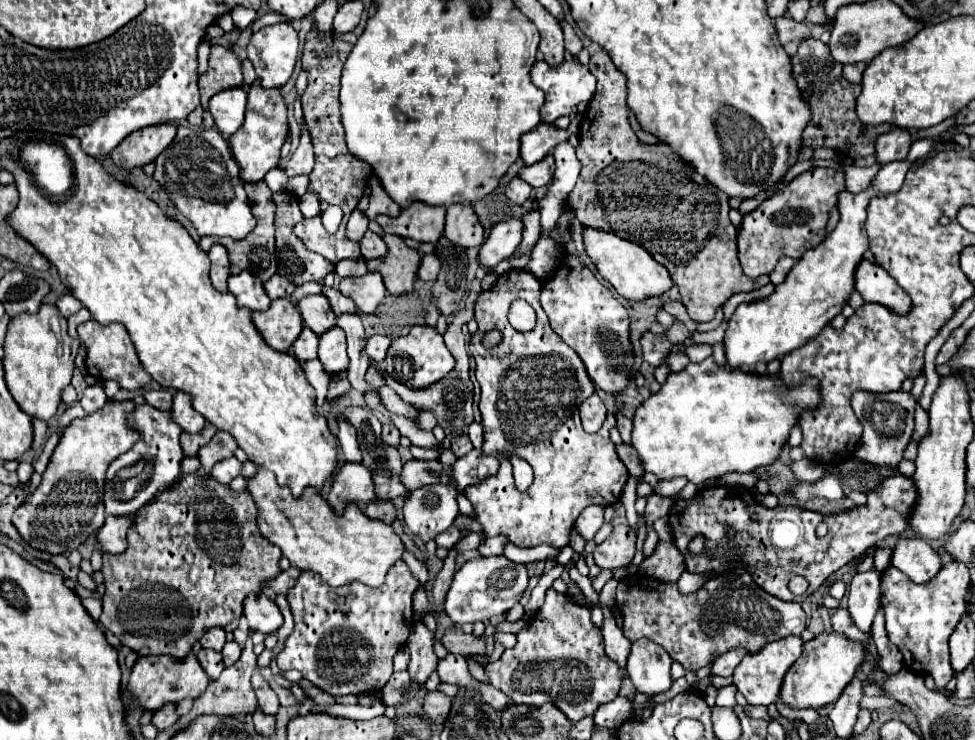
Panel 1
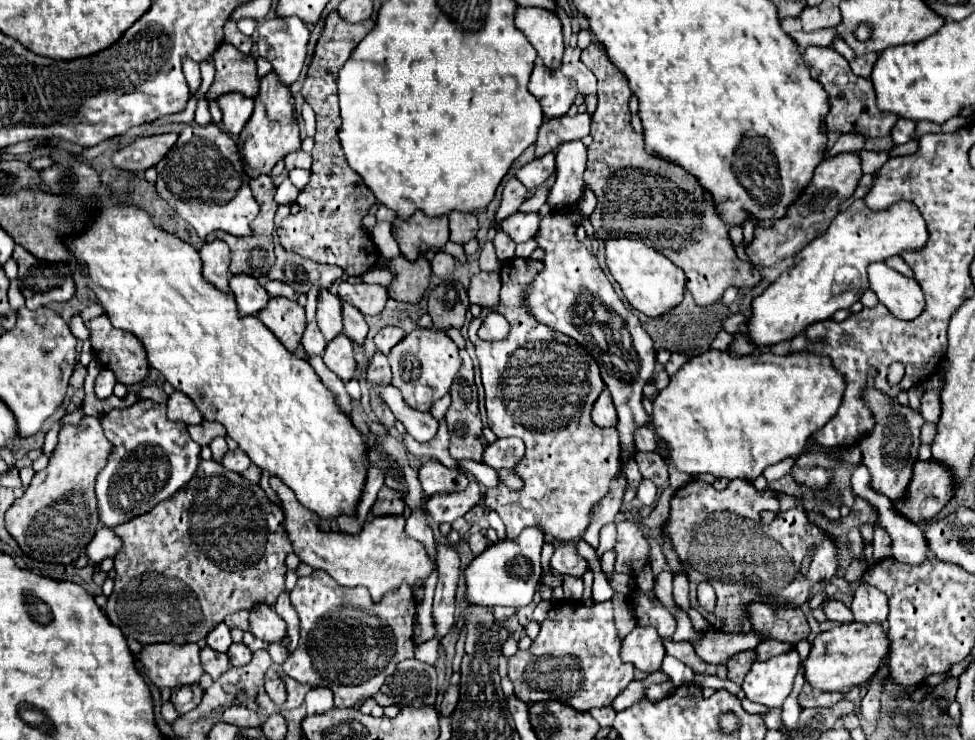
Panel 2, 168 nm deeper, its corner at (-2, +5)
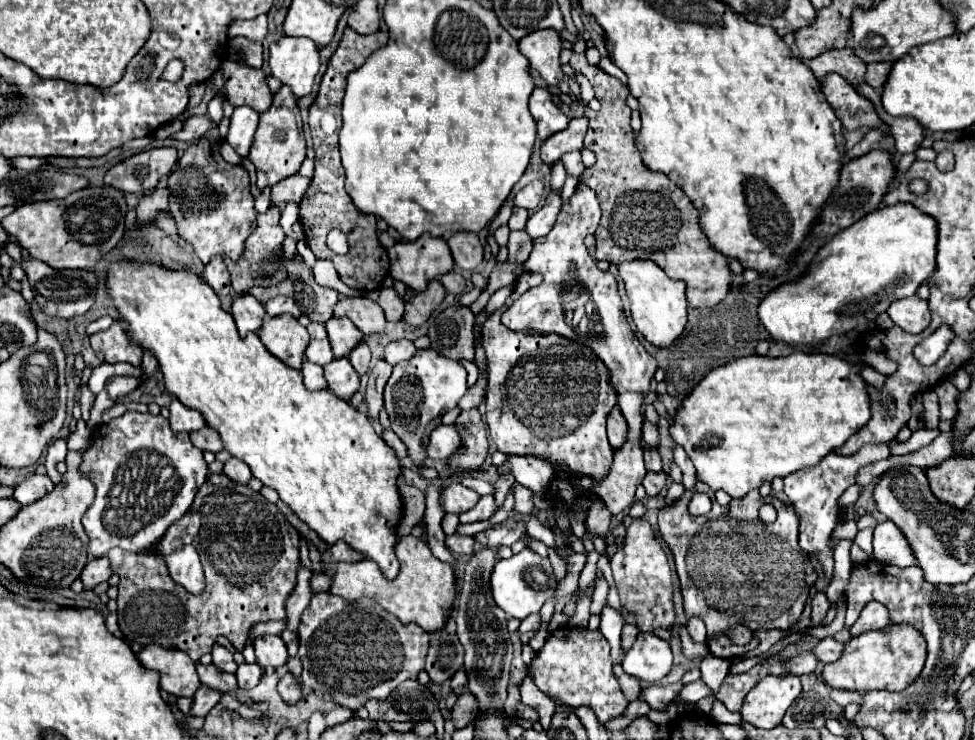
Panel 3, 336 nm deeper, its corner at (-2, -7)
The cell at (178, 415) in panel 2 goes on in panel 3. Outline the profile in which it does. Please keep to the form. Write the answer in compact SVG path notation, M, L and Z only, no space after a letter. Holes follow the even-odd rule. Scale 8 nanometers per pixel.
M172 400L170 404L170 426L174 432L194 432L206 426L206 420L200 412L182 406L180 400Z

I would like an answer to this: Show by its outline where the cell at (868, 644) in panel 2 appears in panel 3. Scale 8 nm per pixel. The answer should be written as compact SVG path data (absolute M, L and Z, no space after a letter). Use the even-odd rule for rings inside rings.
M890 624L884 630L864 632L862 636L852 638L844 646L844 654L838 662L824 666L822 678L828 686L840 690L888 690L888 692L902 692L910 686L926 660L926 640L922 632L910 624Z

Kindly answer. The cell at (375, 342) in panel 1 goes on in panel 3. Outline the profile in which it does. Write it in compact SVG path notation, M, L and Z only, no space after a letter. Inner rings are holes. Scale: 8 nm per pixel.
M396 340L396 342L390 342L384 350L384 360L390 362L392 366L398 364L398 362L404 362L404 360L410 360L414 354L416 354L416 346L410 342L410 340Z

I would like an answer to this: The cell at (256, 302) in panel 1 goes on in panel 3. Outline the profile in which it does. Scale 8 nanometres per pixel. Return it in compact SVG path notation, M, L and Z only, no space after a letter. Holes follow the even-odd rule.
M250 294L234 298L232 314L234 314L240 336L246 336L248 332L256 332L262 326L264 318L266 318L264 306Z

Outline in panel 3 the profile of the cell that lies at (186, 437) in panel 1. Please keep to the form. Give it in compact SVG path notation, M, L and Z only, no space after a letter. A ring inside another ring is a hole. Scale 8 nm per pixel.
M206 426L202 430L196 430L196 432L190 432L190 438L192 438L192 444L200 450L210 450L210 452L220 452L222 450L222 440L220 440L220 434Z

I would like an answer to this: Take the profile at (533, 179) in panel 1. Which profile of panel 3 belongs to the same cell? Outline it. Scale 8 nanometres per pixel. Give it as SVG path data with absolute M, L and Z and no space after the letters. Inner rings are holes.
M532 182L528 186L524 186L516 196L514 196L514 204L518 208L526 208L526 210L534 210L538 208L540 200L542 200L542 192L544 192L544 184L542 182Z

